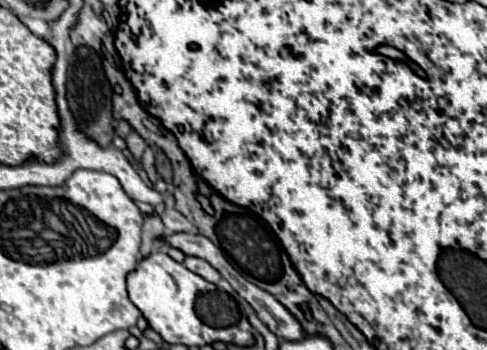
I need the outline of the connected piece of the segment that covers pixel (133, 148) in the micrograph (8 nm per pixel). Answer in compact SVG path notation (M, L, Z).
M130 131L130 135L126 137L126 145L128 145L130 153L134 155L134 159L136 159L138 163L142 163L142 153L144 153L144 149L146 149L146 143L144 143L144 139L142 139L138 133Z

